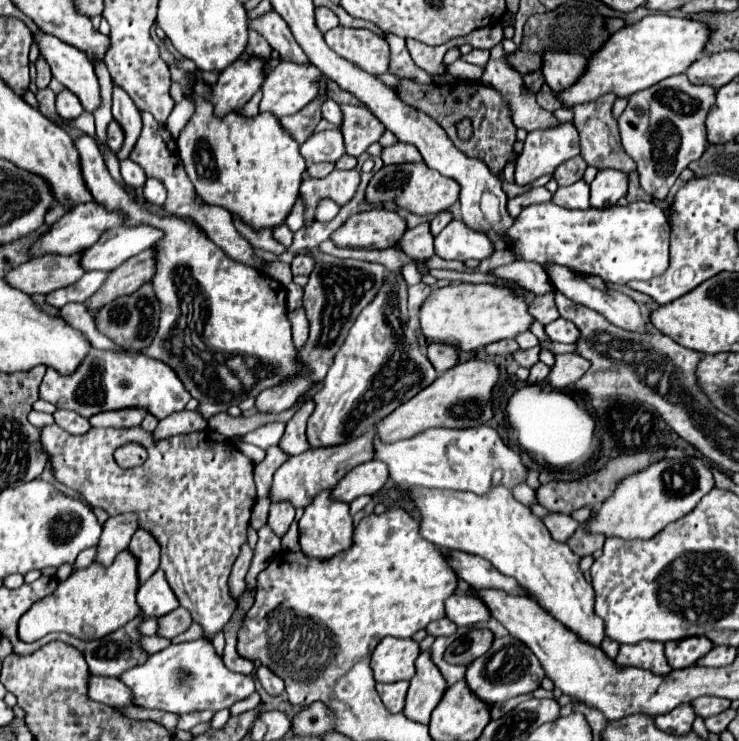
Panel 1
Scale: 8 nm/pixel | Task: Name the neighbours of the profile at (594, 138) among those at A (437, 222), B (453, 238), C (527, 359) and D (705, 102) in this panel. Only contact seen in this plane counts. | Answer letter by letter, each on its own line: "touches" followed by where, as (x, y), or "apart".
A: apart
B: apart
C: apart
D: touches (623, 146)

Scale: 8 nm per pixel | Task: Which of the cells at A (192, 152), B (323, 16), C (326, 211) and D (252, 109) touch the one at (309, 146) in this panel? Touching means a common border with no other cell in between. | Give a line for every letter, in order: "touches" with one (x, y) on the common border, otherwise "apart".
A: touches (302, 155)
B: apart
C: apart
D: apart

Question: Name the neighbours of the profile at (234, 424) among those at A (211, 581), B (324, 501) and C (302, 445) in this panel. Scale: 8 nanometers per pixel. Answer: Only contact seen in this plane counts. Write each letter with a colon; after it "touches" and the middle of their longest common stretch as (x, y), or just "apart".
A: touches (221, 433)
B: apart
C: touches (295, 412)

